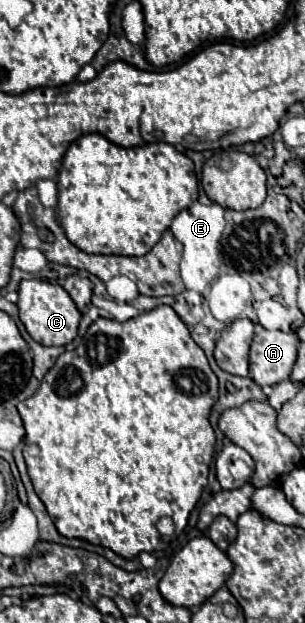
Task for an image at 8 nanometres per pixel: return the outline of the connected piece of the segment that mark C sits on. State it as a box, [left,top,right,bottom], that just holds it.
[17,278,81,346]

